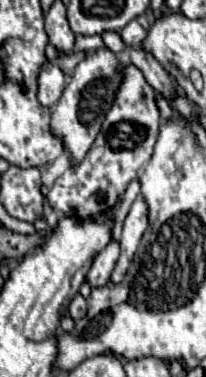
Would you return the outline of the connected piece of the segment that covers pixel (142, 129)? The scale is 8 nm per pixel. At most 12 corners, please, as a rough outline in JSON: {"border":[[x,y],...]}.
{"border":[[124,63],[88,155],[48,193],[88,219],[116,205],[152,157],[156,91]]}

